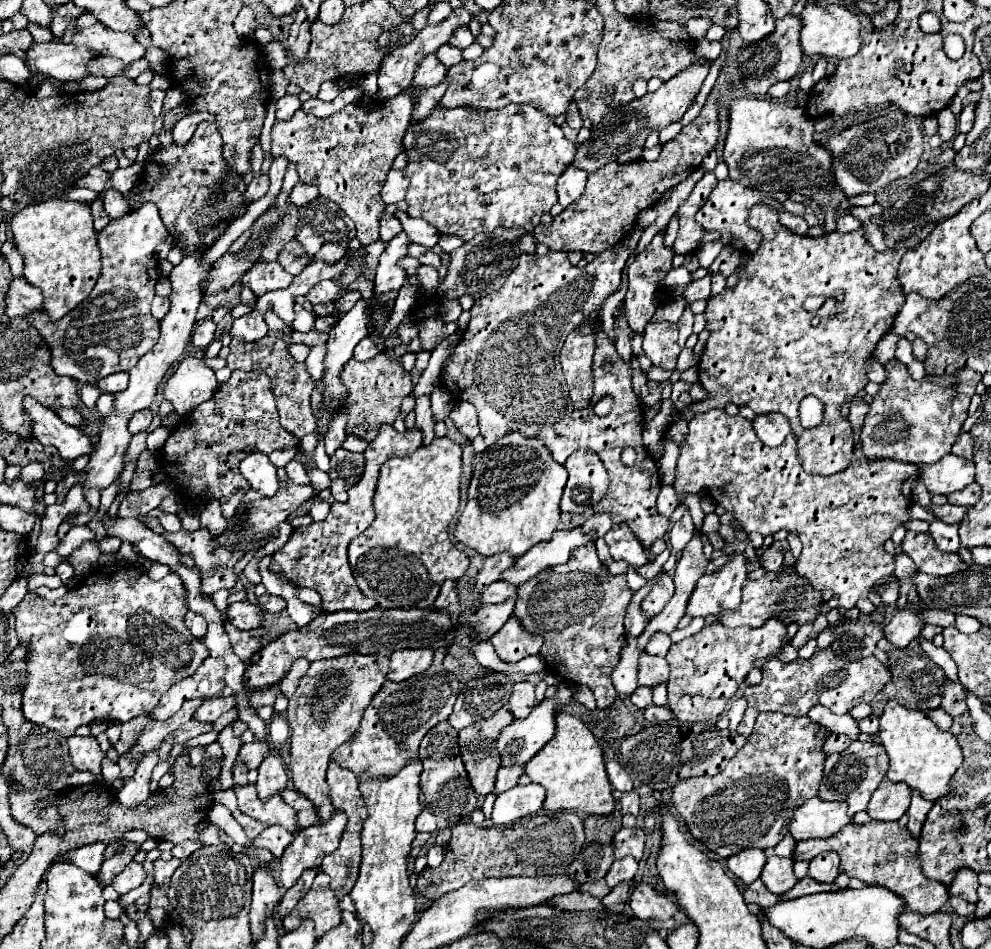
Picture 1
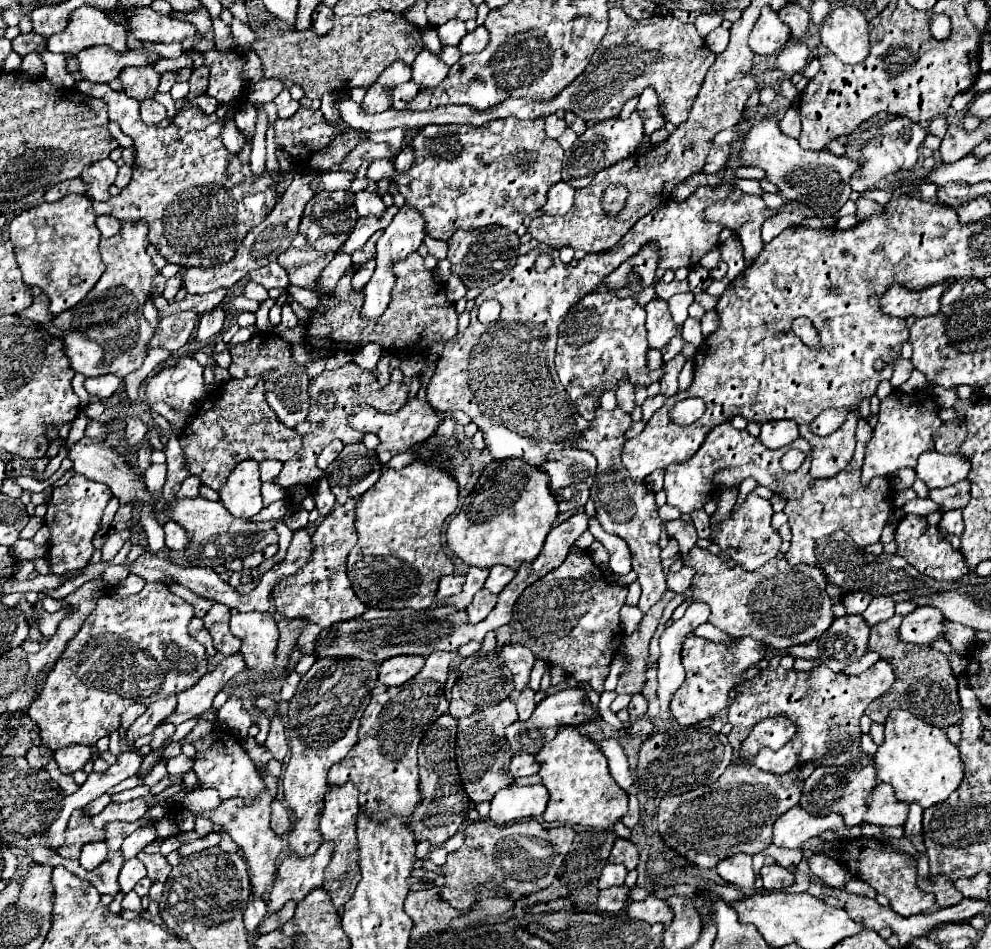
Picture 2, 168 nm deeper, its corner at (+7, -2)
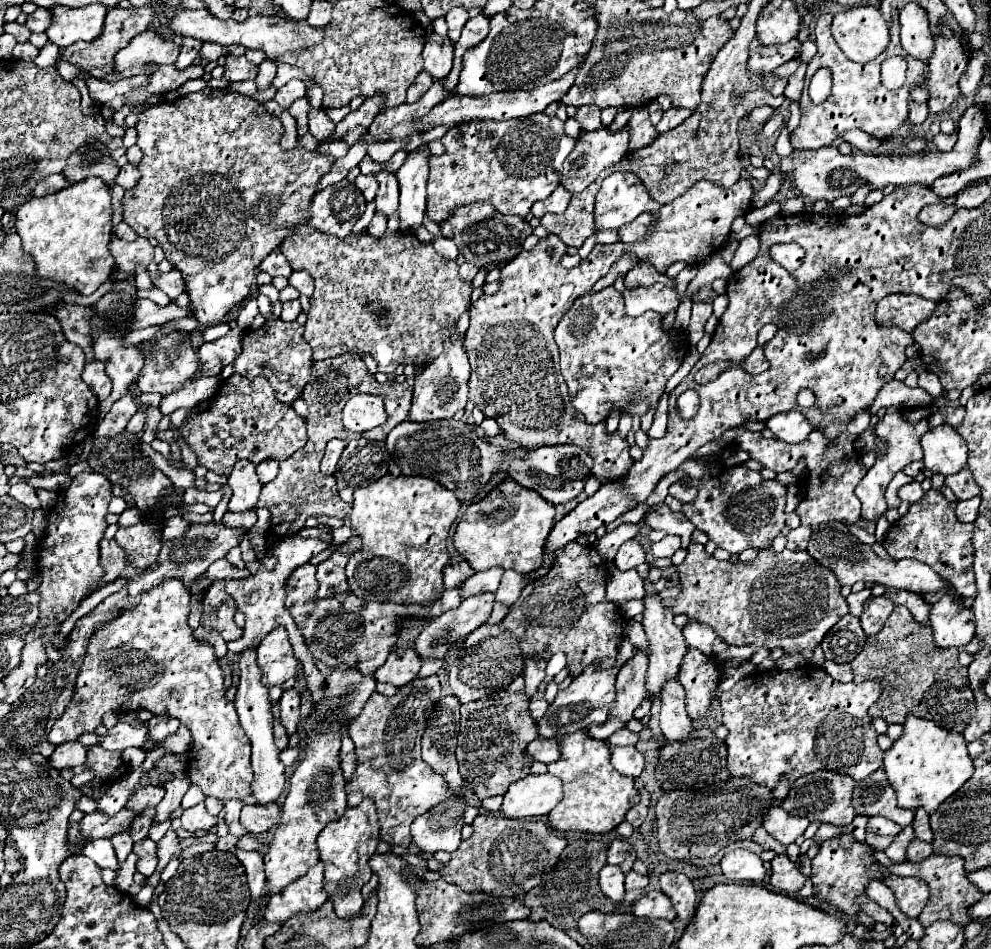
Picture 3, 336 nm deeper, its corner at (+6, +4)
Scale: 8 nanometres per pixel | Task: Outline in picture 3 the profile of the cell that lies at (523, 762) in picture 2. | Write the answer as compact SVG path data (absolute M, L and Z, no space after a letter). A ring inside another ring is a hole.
M536 738L528 744L528 752L534 760L550 764L556 762L560 758L560 750L558 750L558 738L550 740L550 738Z

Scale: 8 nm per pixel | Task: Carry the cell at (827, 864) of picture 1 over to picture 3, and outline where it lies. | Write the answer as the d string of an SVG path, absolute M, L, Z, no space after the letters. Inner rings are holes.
M830 838L822 842L818 854L812 858L810 880L814 884L814 894L830 900L828 904L836 906L836 910L844 916L856 916L860 912L860 904L856 904L856 898L866 896L866 886L870 880L884 880L888 876L890 872L886 872L886 868L882 868L880 862L874 858L874 848L858 840L854 840L852 848L842 848L838 838Z

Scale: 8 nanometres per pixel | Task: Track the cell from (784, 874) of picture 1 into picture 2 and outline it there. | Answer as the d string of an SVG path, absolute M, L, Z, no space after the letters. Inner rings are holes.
M777 864L763 866L759 870L759 876L763 880L765 890L779 890L779 888L785 888L785 886L793 884L793 874L787 868L781 868Z

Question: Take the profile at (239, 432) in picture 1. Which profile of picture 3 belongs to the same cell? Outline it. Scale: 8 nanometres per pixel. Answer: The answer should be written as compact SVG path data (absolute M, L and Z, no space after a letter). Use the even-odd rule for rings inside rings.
M232 374L222 384L210 400L208 410L190 414L182 422L180 432L186 444L196 452L200 464L206 470L214 470L224 476L230 474L238 460L250 460L252 464L260 464L264 460L282 462L300 450L308 440L306 420L300 418L292 406L276 400L266 378L258 376L248 380L240 374Z

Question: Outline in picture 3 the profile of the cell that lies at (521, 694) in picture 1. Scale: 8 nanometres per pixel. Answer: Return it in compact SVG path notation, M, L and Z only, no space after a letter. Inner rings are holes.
M536 692L536 694L530 698L530 714L532 714L532 718L534 718L534 720L536 720L536 718L542 718L542 716L546 714L546 710L548 710L548 702L546 702L544 694L542 694L542 692Z

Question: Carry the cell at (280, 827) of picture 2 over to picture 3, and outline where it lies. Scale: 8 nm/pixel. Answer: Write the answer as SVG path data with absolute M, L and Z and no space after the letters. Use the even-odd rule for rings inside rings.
M276 802L266 806L244 806L240 822L246 826L250 834L260 834L260 832L268 832L278 822L278 816L280 810Z

